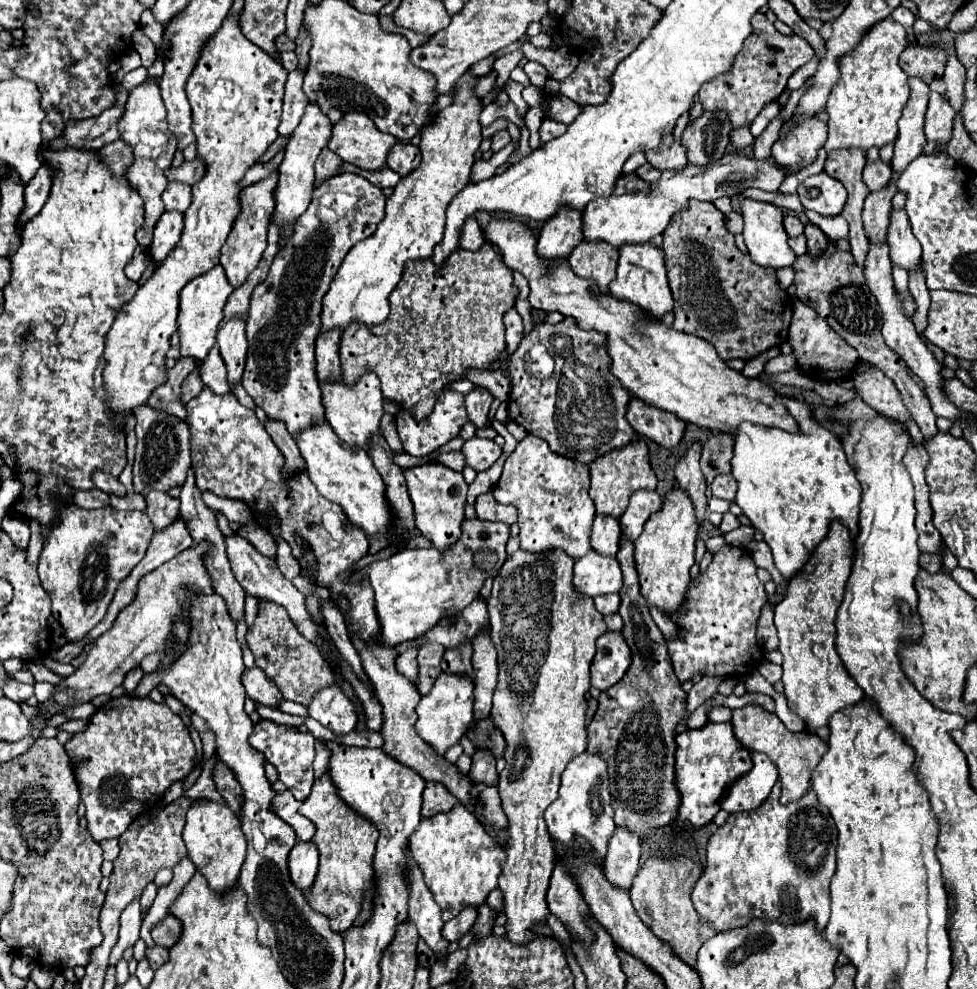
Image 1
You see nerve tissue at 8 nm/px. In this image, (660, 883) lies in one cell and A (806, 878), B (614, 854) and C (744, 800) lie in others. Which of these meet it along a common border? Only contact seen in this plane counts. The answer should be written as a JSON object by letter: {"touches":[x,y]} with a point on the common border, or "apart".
{"A":{"touches":[694,906]},"B":{"touches":[634,877]},"C":"apart"}

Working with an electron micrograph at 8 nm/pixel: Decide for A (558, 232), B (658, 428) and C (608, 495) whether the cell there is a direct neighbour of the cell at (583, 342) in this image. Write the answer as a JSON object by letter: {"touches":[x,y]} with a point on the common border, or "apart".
{"A":"apart","B":{"touches":[628,421]},"C":{"touches":[611,451]}}

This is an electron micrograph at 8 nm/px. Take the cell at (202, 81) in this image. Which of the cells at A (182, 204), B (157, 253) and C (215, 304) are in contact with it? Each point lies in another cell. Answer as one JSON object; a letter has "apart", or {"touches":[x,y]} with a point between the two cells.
{"A":{"touches":[191,200]},"B":{"touches":[179,237]},"C":{"touches":[184,286]}}

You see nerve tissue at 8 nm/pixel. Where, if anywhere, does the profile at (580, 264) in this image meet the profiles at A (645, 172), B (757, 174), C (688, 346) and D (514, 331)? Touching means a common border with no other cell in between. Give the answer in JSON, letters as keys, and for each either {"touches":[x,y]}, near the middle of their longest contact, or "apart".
{"A":"apart","B":{"touches":[603,242]},"C":{"touches":[585,278]},"D":"apart"}

